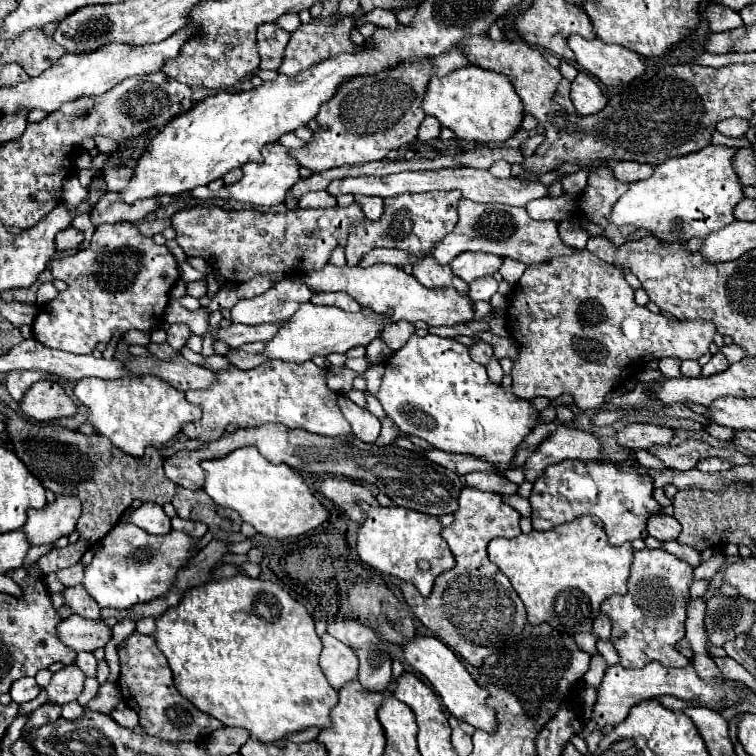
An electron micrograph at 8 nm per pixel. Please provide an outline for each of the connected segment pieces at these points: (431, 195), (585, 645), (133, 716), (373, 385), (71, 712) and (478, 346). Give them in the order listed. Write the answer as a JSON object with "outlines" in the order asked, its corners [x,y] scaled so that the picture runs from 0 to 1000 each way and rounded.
{"outlines":[[[[567,253],[567,255],[536,255],[509,263],[509,279],[501,292],[483,292],[480,300],[467,300],[462,321],[456,327],[459,351],[472,351],[480,337],[496,327],[525,327],[536,332],[567,332],[578,316],[586,316],[599,306],[604,295],[607,253]]],[[[766,837],[766,840],[761,840],[758,845],[761,845],[761,851],[763,851],[763,856],[766,856],[769,861],[774,861],[774,864],[779,864],[779,866],[787,866],[787,864],[790,864],[790,861],[787,861],[790,843],[787,843],[784,837]]],[[[157,930],[157,933],[149,938],[147,948],[149,948],[157,959],[163,959],[163,962],[168,962],[168,964],[176,964],[176,962],[184,956],[181,943],[179,943],[176,938],[171,938],[165,930]]],[[[500,481],[485,488],[480,493],[472,493],[472,497],[478,497],[484,503],[485,516],[493,522],[499,522],[499,517],[504,509],[504,501],[509,492],[509,483]]],[[[94,927],[94,930],[83,933],[83,943],[81,943],[81,948],[83,948],[83,951],[97,954],[97,951],[107,948],[107,940],[110,940],[110,935],[107,935],[102,927]]],[[[631,451],[631,454],[620,462],[620,467],[623,467],[623,472],[626,472],[634,483],[647,483],[647,478],[652,475],[652,462],[649,462],[649,456],[644,456],[644,454],[639,454],[639,451]]]]}

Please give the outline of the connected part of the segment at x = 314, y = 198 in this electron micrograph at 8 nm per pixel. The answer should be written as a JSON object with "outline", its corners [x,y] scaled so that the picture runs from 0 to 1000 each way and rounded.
{"outline":[[[409,253],[396,263],[398,276],[425,276],[425,274],[443,274],[446,263],[430,253]]]}

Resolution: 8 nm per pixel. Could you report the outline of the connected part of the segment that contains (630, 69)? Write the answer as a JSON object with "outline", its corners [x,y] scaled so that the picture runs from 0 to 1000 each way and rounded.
{"outline":[[[755,46],[753,49],[753,62],[761,70],[761,81],[784,102],[790,102],[798,112],[819,112],[819,110],[829,110],[837,107],[840,102],[853,97],[848,73],[843,73],[835,65],[827,65],[821,60],[803,60],[795,52],[784,49],[784,52],[774,52],[769,46]]]}

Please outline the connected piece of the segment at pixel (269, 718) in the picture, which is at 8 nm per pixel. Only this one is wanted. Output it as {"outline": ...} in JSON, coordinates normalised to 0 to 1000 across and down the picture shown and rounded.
{"outline":[[[313,758],[303,766],[287,766],[287,769],[276,769],[271,774],[261,774],[253,776],[242,784],[242,792],[237,795],[237,800],[224,803],[224,808],[218,808],[213,816],[208,816],[208,832],[202,837],[205,853],[210,856],[210,861],[221,869],[224,882],[229,888],[229,901],[234,914],[247,922],[261,938],[282,946],[284,951],[290,951],[295,959],[306,959],[306,962],[321,962],[327,967],[332,967],[335,975],[340,975],[348,983],[361,983],[366,978],[374,978],[382,970],[422,959],[422,962],[435,962],[435,940],[446,933],[446,914],[435,906],[435,901],[430,898],[425,882],[422,882],[422,864],[425,864],[425,845],[417,837],[417,821],[411,816],[411,811],[406,808],[406,803],[401,803],[396,795],[390,795],[377,779],[372,779],[366,771],[361,769],[351,769],[351,766],[335,766],[329,761]]]}

